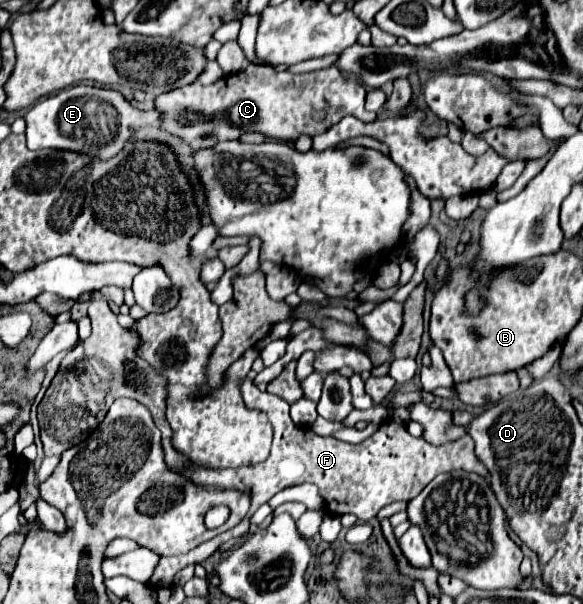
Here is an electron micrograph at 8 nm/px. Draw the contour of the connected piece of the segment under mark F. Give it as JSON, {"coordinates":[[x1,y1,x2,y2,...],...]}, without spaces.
{"coordinates":[[244,378,240,386,242,398,248,408,258,408,268,412,268,418,274,426,274,442,272,442,272,454,268,460,254,464,254,466,240,466,234,468,232,474,226,474,226,480,212,480,212,484,218,484,222,488,238,488,238,490,250,490,252,494,252,508,250,514,232,530,218,534,216,540,210,540,208,544,202,544,194,548,188,554,174,556,174,558,160,558,160,564,156,566,154,576,150,578,150,586,154,588,166,588,172,584,172,576,186,568,188,564,204,562,208,556,214,554,224,542,230,538,244,536,250,528,250,516,264,504,268,502,276,492,296,486,296,484,316,484,320,490,320,496,330,508,330,514,354,514,360,522,372,520,380,508,384,508,390,502,398,500,412,500,418,496,428,482,432,482,438,474,442,472,452,472,452,470,466,470,466,472,476,472,480,476,486,476,488,470,486,466,476,458,474,454,474,440,466,434,460,440,442,444,442,446,432,446,424,442,424,438,414,438,406,430,404,424,394,422,392,418,384,420,380,428,366,438,360,444,348,444,340,442,332,436,322,438,314,434,310,428,298,428,294,426,290,414,288,414,288,402,284,402,278,396,272,396,268,392,260,392,250,378]]}

